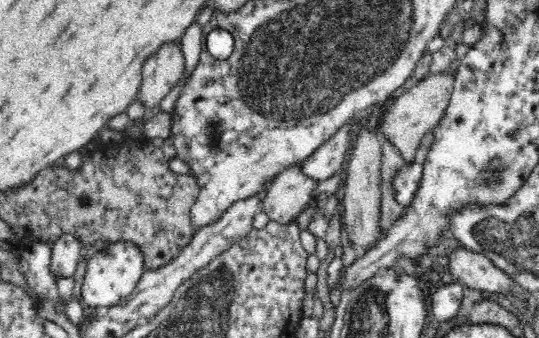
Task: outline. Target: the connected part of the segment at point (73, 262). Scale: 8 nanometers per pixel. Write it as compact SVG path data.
M64 233L57 241L52 244L51 251L51 274L53 279L61 277L72 277L77 267L81 242L73 233Z

